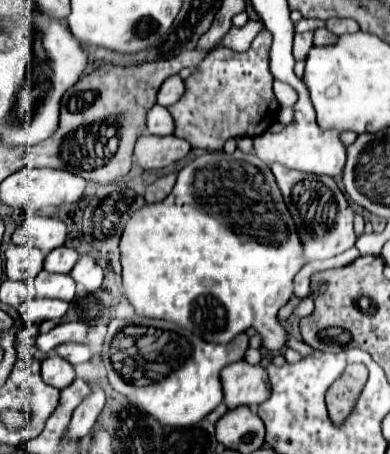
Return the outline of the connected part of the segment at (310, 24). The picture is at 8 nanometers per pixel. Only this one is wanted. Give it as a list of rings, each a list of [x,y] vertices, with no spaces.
[[[305,19],[294,23],[294,30],[296,33],[302,33],[306,31],[316,31],[319,28],[323,28],[325,22],[319,19]]]

